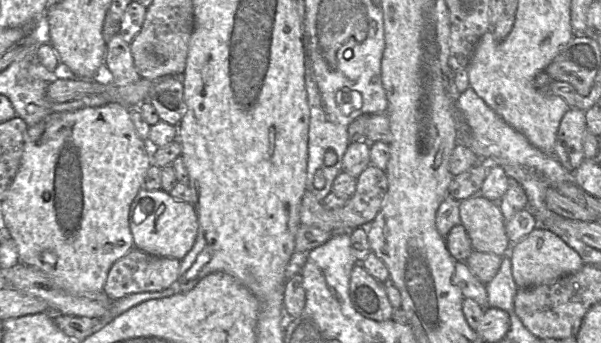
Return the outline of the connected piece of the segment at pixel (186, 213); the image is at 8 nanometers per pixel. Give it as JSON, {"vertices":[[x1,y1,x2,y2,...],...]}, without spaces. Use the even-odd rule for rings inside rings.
{"vertices":[[143,187,130,206,129,226,134,248,155,257,181,261,196,241,198,217,192,204,179,201,162,189,150,191]]}

